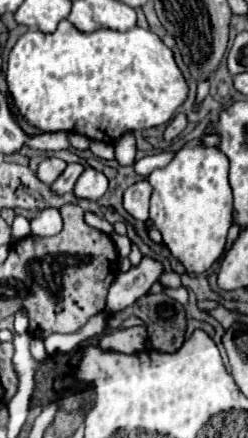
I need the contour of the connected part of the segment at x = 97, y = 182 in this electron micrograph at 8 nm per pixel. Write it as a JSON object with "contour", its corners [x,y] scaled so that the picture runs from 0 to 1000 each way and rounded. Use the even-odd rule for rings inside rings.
{"contour":[[[351,379],[302,420],[302,443],[310,443],[310,452],[399,457],[431,438],[431,429],[440,429],[431,402],[415,393]]]}

